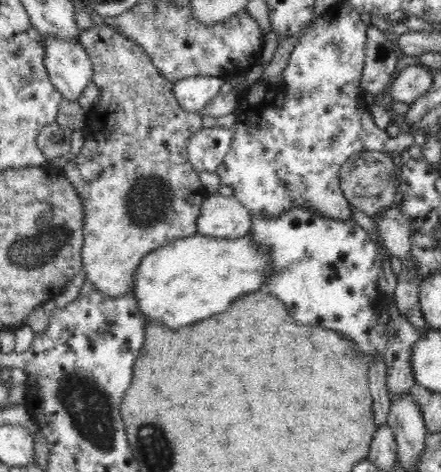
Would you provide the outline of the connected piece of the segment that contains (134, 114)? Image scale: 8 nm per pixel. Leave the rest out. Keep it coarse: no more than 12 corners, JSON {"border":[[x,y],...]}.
{"border":[[112,24],[79,34],[99,102],[63,171],[82,266],[122,296],[197,233],[208,193],[179,106]]}

